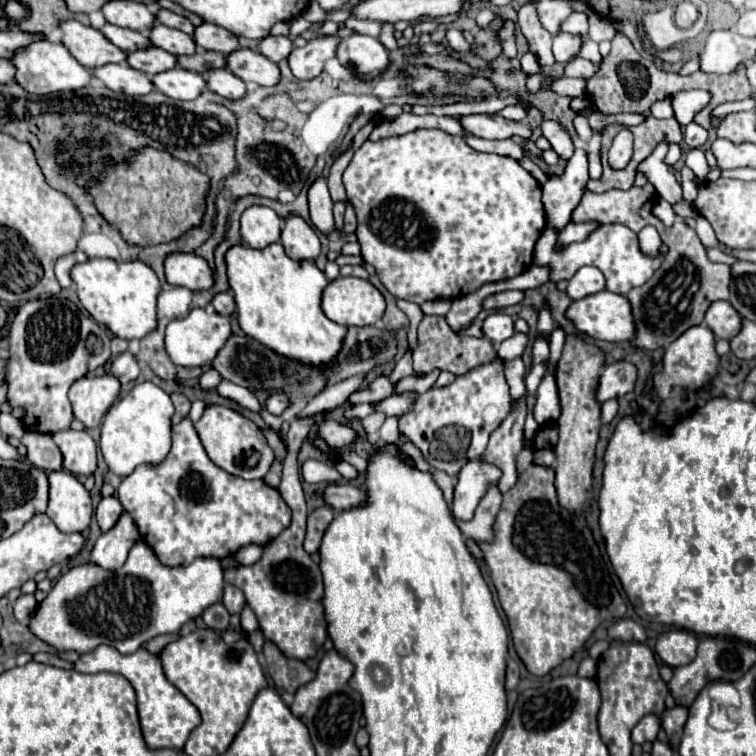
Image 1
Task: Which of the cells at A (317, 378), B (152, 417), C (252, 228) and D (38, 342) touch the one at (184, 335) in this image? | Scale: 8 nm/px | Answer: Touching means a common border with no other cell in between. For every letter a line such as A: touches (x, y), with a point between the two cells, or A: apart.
A: touches (219, 349)
B: apart
C: apart
D: apart

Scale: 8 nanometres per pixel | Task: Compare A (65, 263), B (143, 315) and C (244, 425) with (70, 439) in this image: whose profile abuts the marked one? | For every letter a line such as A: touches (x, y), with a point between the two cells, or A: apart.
A: apart
B: apart
C: apart

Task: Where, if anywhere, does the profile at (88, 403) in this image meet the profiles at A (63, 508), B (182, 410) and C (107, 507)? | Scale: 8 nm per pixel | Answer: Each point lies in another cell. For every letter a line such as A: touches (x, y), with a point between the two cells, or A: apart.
A: apart
B: apart
C: apart

